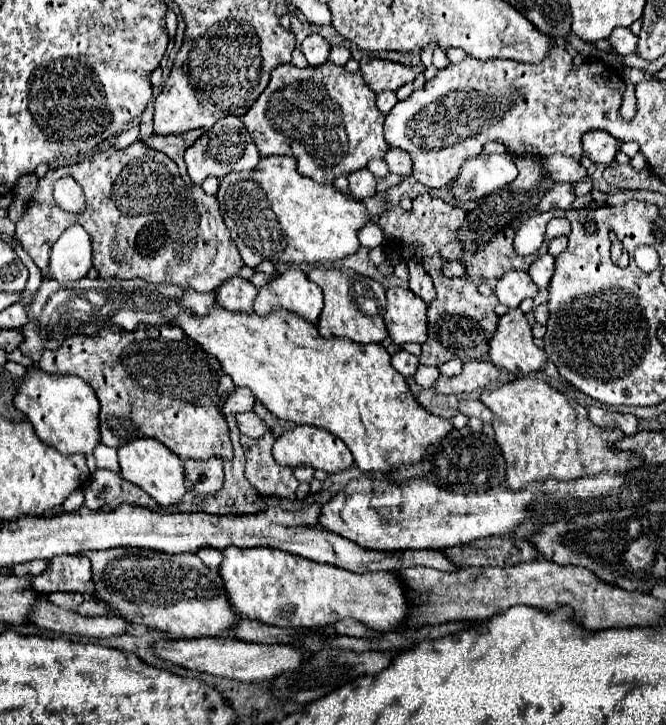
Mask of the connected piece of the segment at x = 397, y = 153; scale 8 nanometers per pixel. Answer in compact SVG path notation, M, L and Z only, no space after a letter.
M389 149L389 153L383 157L383 161L387 163L389 173L397 173L401 177L411 175L411 157L409 157L409 153L405 153L401 149Z

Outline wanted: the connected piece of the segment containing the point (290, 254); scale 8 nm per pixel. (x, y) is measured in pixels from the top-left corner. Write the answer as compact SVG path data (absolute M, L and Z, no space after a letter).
M269 155L259 165L245 173L229 173L221 179L217 201L221 215L231 231L241 259L247 267L257 267L261 261L283 261L283 263L331 263L349 257L361 249L357 239L359 229L369 221L367 207L353 199L349 193L337 191L333 185L321 185L305 175L297 173L297 159L285 155Z

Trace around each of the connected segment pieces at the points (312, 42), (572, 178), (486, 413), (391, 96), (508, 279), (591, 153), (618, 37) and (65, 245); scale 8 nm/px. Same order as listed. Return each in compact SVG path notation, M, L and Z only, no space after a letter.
M309 35L303 43L301 43L301 51L307 59L307 63L311 67L317 67L317 65L323 65L327 59L329 59L329 41L325 41L321 35Z
M553 155L553 157L543 157L541 159L543 169L547 171L547 175L555 181L555 183L577 183L583 181L587 177L585 167L573 159L573 157L565 157L565 155Z
M461 399L459 401L459 411L467 417L477 417L483 423L493 421L493 413L481 401L475 401L475 399Z
M383 91L377 95L377 107L383 115L387 115L395 107L395 103L397 103L397 97L393 91Z
M509 271L497 281L495 295L497 295L501 305L519 307L519 303L523 299L537 295L537 285L531 281L529 273L525 273L525 271Z
M589 131L585 133L583 141L583 153L595 163L595 165L609 165L615 159L615 153L619 149L617 139L613 139L605 131Z
M617 27L609 35L609 45L617 55L631 55L637 49L637 37L627 27Z
M71 225L53 245L49 273L51 279L67 285L71 281L79 281L87 277L93 267L93 251L91 237L81 225Z

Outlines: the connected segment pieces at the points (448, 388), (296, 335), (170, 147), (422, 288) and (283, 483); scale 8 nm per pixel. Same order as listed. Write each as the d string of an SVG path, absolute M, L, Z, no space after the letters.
M469 361L463 365L463 371L457 377L439 377L435 383L437 393L441 395L463 395L475 389L489 387L499 377L499 369L489 361Z
M211 307L207 315L183 311L171 323L181 327L185 335L211 353L221 363L223 373L229 375L237 387L249 387L253 397L275 417L295 425L315 425L337 435L349 447L355 463L365 473L389 473L393 465L417 463L431 443L441 441L453 429L447 419L433 417L429 411L421 409L421 405L413 399L405 377L391 367L391 355L379 343L359 345L349 339L325 339L317 333L313 323L283 307L273 309L269 315Z
M193 129L189 133L181 133L181 135L173 135L173 137L161 137L161 135L149 135L145 139L141 139L145 145L149 145L151 149L155 151L161 151L165 153L167 157L171 157L175 163L177 163L179 173L183 179L185 185L192 185L190 177L187 174L186 163L183 159L185 149L189 145L193 145L199 137L203 135L201 129Z
M409 259L407 265L409 265L409 289L417 297L421 297L425 303L433 301L435 299L435 287L433 287L429 275L425 273L425 269L421 267L421 263Z
M265 433L263 437L259 439L251 439L251 437L245 437L241 435L241 447L245 451L245 477L247 481L253 485L253 489L259 493L259 495L275 495L279 499L295 499L295 489L299 485L299 481L293 477L293 469L291 467L283 467L279 465L273 455L271 455L271 447L275 443L275 437L273 433Z

